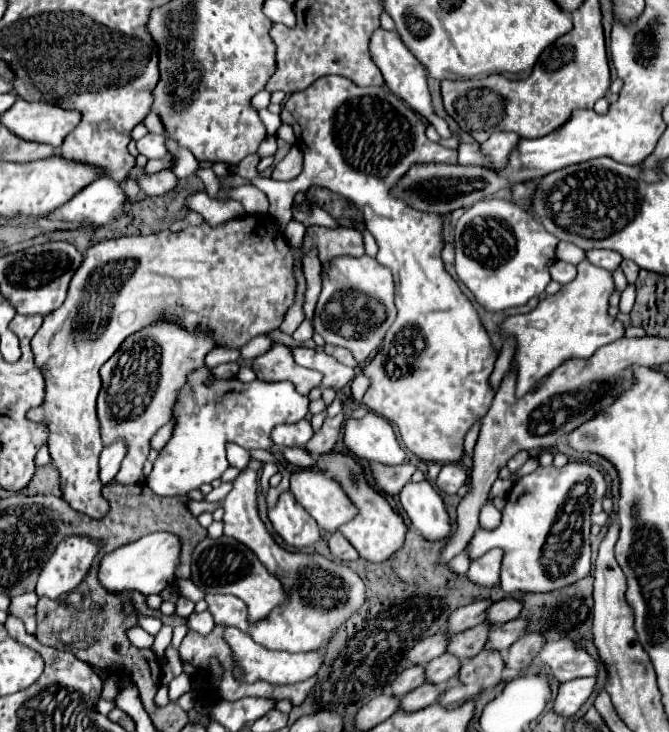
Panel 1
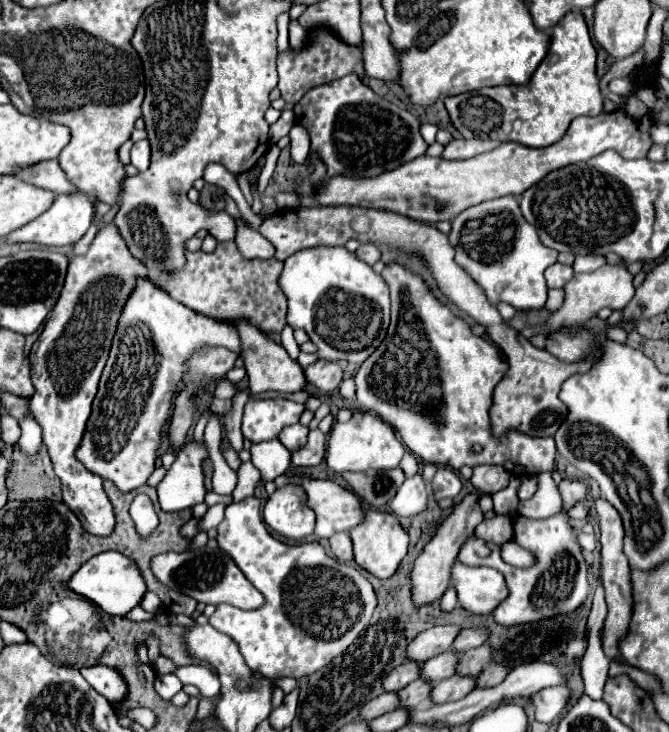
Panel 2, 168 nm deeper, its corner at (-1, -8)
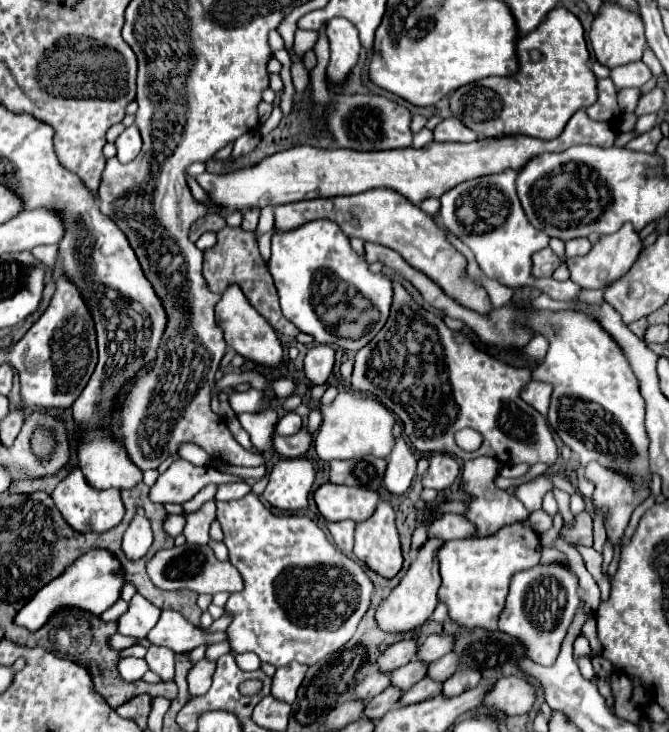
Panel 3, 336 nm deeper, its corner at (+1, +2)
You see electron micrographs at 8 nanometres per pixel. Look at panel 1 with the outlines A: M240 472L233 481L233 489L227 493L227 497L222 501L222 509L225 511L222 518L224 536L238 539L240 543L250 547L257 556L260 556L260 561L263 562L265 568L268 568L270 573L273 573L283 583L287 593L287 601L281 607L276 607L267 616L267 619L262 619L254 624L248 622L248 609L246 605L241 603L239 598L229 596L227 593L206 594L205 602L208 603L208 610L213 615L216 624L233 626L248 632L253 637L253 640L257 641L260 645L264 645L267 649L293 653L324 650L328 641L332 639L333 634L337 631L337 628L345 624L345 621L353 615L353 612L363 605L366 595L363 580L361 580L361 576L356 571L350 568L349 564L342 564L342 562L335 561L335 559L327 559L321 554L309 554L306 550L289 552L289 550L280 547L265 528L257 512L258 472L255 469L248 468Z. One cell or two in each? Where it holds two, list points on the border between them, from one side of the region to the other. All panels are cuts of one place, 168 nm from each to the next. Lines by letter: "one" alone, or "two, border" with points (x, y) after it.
A: one

